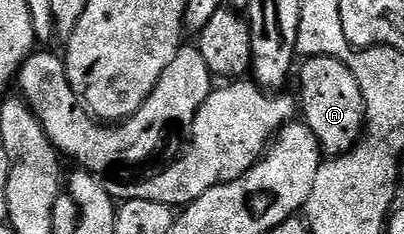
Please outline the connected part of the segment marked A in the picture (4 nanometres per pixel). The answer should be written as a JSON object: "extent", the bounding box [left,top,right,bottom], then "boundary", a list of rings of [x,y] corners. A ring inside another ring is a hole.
{"extent":[296,57,366,159],"boundary":[[[308,57],[301,62],[296,81],[297,77],[302,84],[301,116],[321,143],[323,154],[333,159],[350,152],[362,140],[366,123],[366,104],[360,83],[356,83],[356,75],[352,75],[345,63],[335,57]]]}

